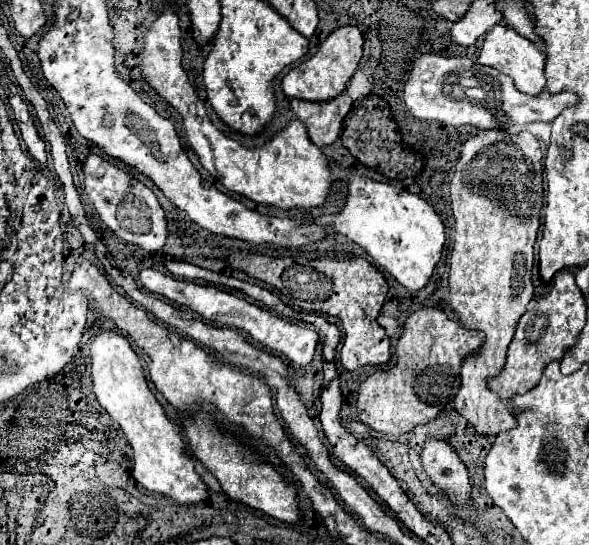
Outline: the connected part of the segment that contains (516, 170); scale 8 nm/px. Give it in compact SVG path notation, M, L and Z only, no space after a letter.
M497 129L479 131L463 145L453 169L455 245L449 271L451 307L463 327L485 333L481 347L461 363L461 385L453 405L481 435L497 435L515 427L515 417L499 395L487 387L487 379L501 371L515 325L533 299L533 245L541 223L543 175L539 141L527 131L515 135Z

